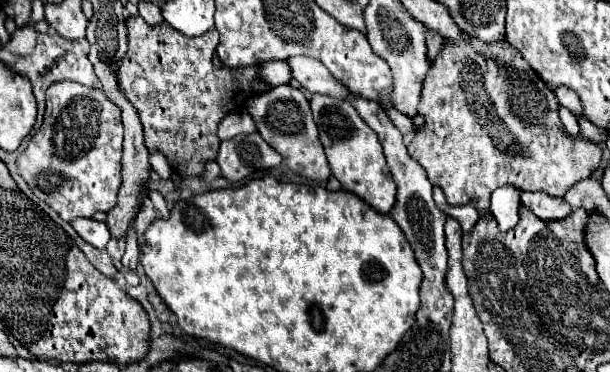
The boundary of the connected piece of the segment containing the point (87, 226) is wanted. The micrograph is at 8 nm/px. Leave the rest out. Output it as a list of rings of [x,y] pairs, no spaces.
[[[76,219],[70,223],[74,227],[74,231],[84,239],[88,241],[90,245],[98,247],[98,249],[104,249],[106,243],[110,241],[110,233],[108,233],[108,227],[106,223],[100,223],[96,219]]]

